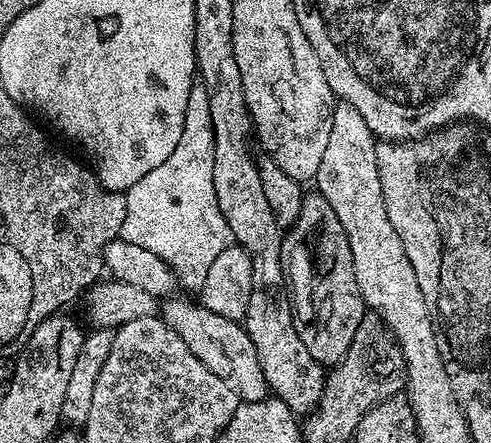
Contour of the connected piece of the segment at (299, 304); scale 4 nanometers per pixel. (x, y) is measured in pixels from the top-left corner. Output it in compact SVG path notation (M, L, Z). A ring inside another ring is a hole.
M304 193L301 212L283 236L281 264L283 275L287 277L291 315L297 336L301 336L301 344L309 348L309 356L313 356L313 360L330 368L345 356L345 352L349 352L353 336L357 336L357 328L363 322L365 307L361 288L357 288L357 272L353 272L353 251L349 248L349 236L345 236L345 228L341 228L337 212L329 208L329 200L325 200L323 194Z

